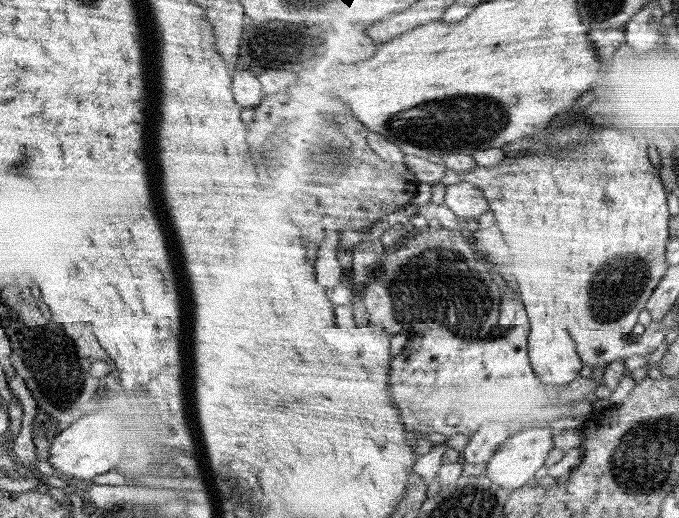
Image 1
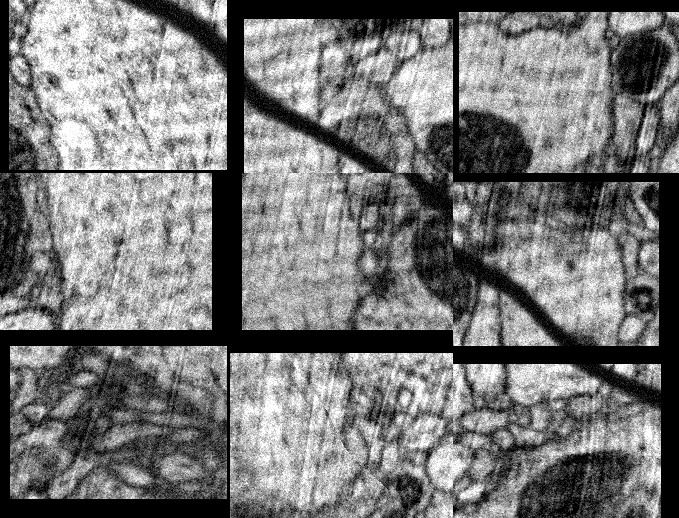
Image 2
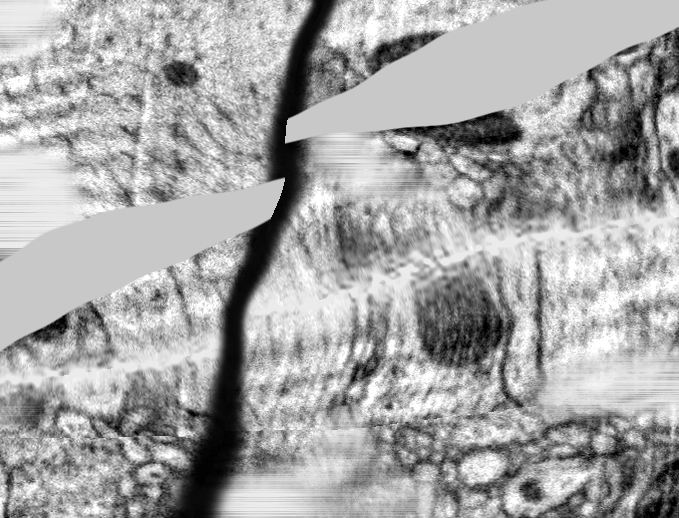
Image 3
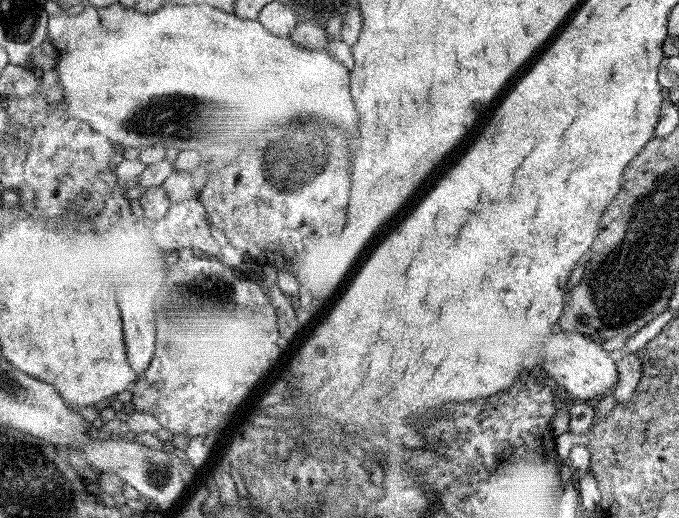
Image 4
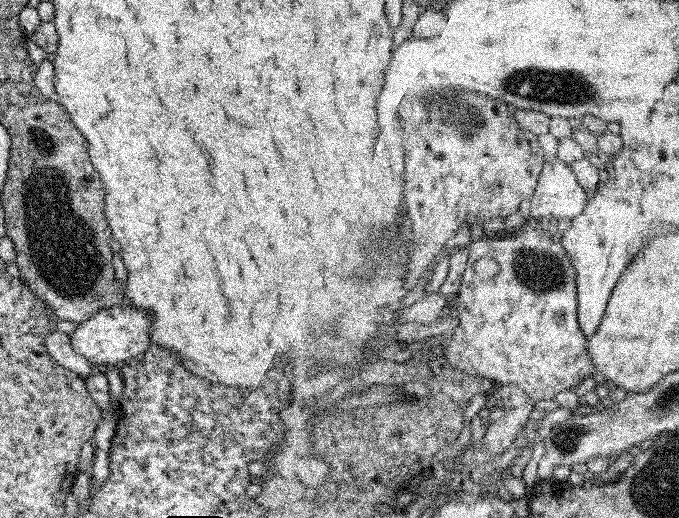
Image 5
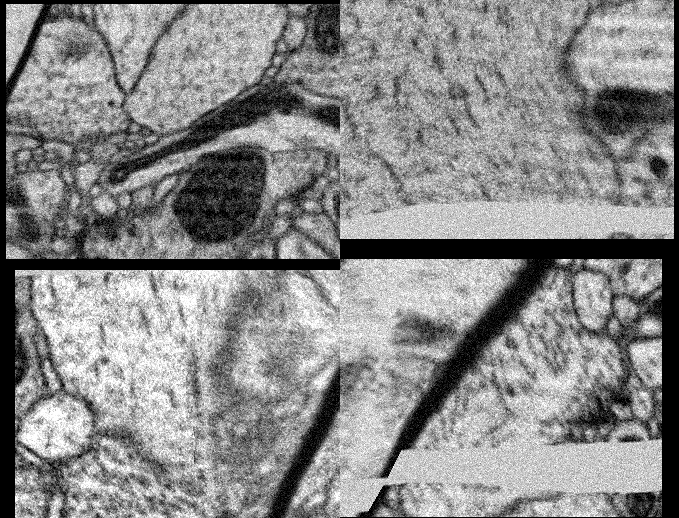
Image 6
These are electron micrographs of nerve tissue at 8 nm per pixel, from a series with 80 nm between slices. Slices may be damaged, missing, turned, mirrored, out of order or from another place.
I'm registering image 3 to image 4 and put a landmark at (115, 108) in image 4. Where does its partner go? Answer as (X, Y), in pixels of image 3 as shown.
(519, 120)

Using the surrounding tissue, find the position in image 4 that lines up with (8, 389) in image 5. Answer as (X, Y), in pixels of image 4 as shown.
(671, 427)

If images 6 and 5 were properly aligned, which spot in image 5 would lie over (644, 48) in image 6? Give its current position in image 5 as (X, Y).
(464, 45)

